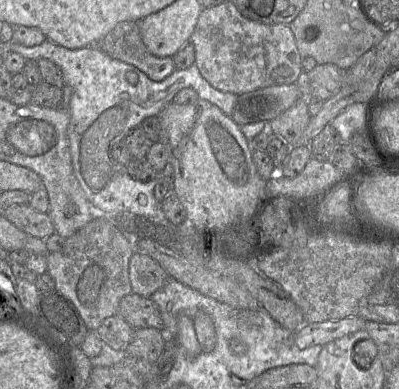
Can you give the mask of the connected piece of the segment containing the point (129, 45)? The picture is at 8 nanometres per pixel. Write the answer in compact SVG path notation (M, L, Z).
M122 21L88 47L135 66L153 81L162 81L176 68L171 57L157 57L145 46L137 21Z

